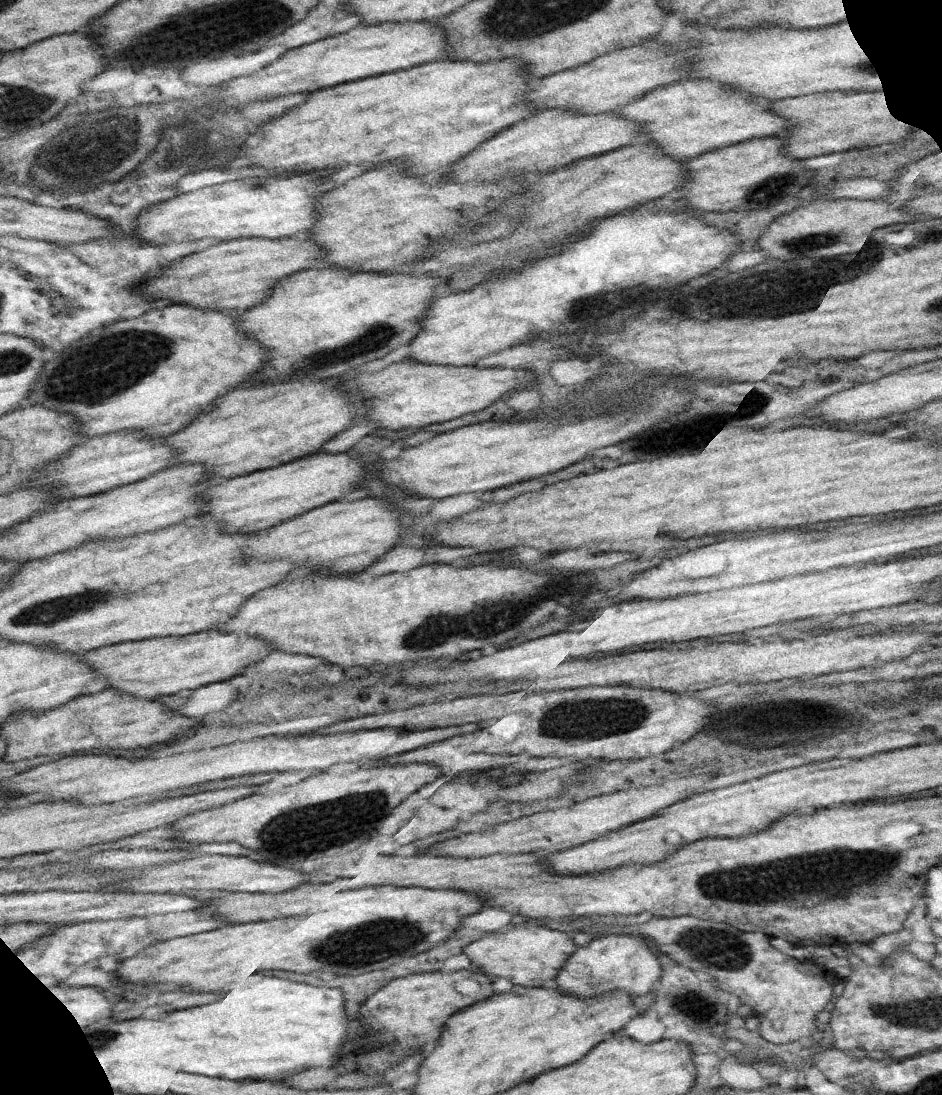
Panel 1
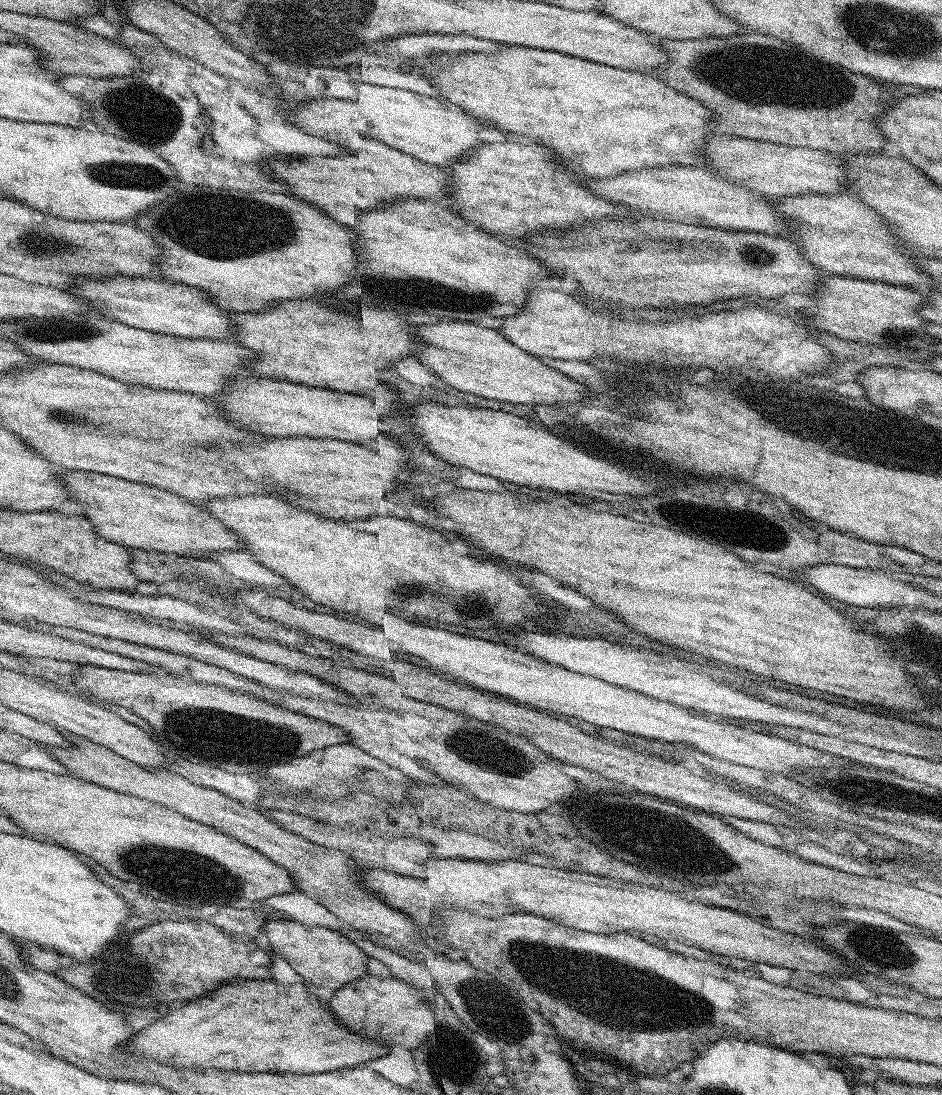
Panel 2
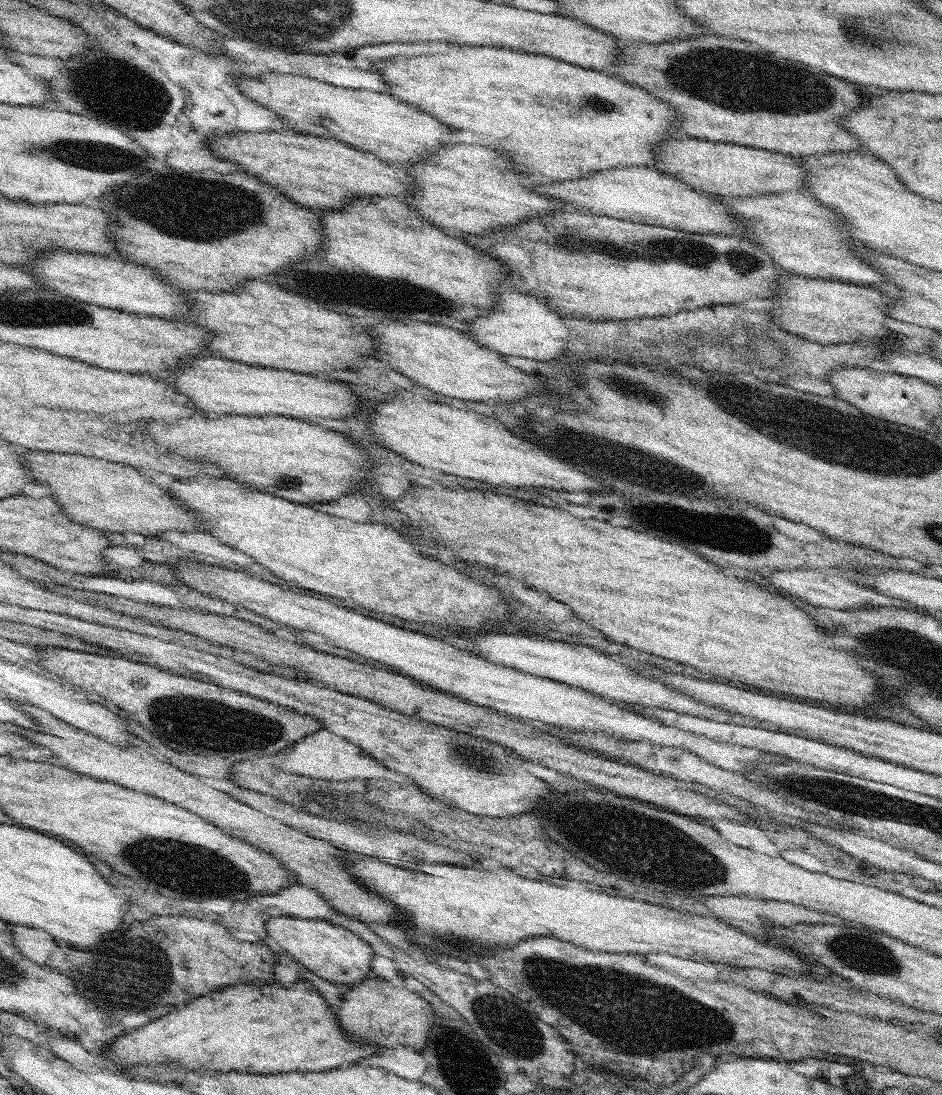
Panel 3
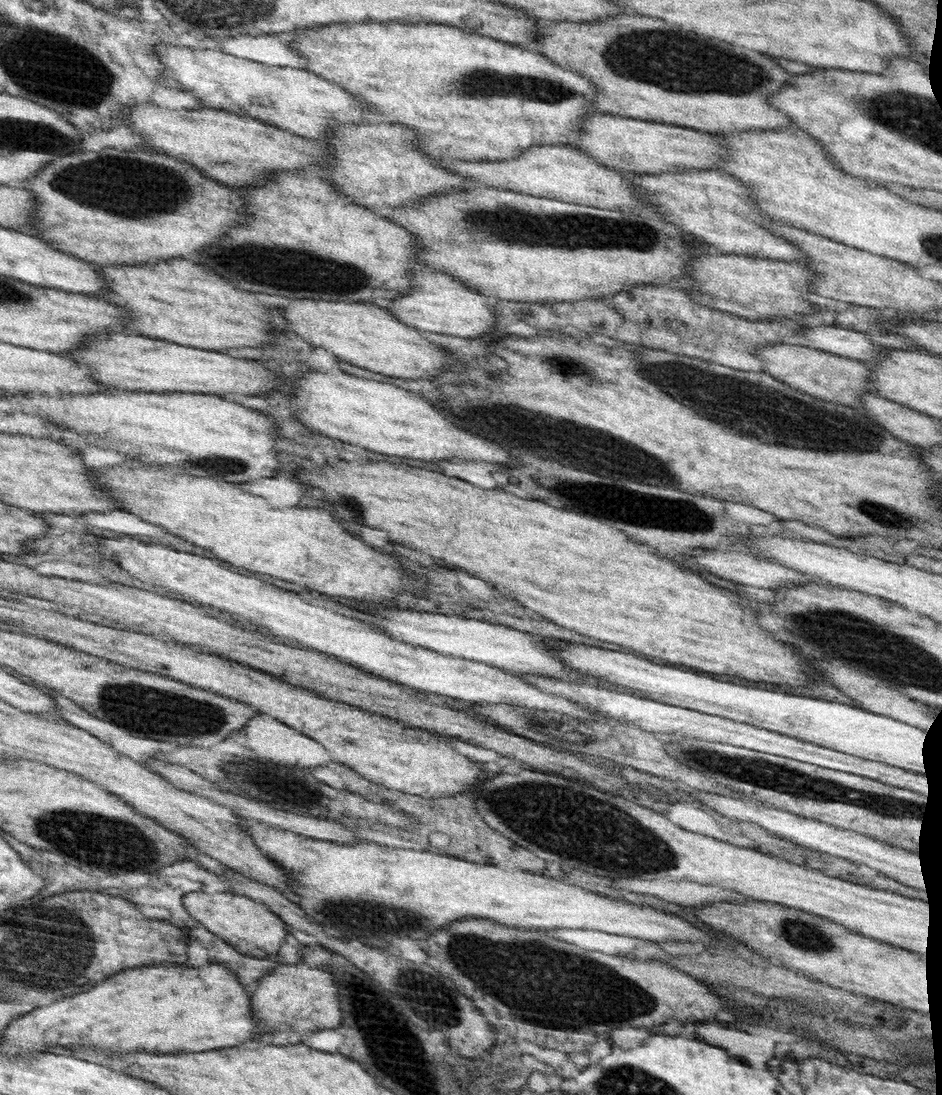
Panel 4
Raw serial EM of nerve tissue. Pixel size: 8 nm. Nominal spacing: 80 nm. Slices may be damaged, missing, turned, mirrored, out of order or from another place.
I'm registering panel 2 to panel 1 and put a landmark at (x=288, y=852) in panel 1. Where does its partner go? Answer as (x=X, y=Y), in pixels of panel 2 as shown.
(x=187, y=743)

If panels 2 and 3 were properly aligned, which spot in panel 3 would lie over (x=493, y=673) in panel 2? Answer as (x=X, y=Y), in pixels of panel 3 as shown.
(x=481, y=678)

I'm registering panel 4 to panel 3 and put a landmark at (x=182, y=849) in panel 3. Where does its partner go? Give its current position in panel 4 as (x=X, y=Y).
(x=103, y=822)

